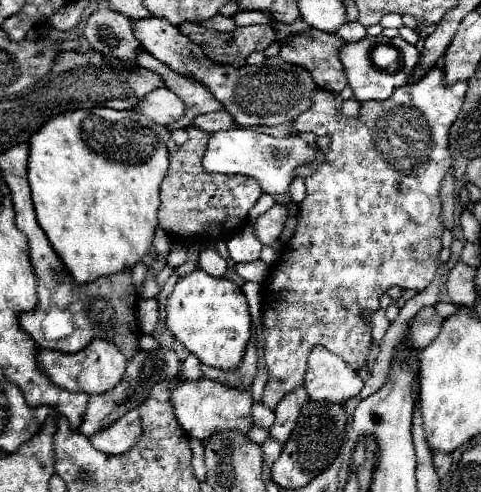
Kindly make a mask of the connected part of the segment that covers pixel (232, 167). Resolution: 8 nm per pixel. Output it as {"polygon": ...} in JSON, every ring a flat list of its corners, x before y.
{"polygon":[[235,127,231,131,217,131,211,135,209,147,203,157,203,167,211,173,235,173,253,177,261,189,281,205,293,205,289,197,289,185,295,179,295,169,315,161,319,149,305,143,299,135,271,137,249,127]]}

